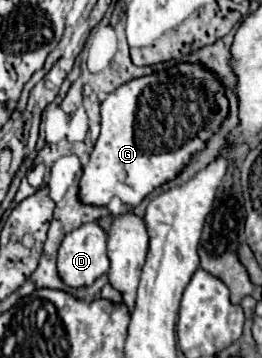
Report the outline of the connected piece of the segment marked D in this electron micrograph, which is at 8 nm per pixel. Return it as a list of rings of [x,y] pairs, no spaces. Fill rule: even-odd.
[[[86,223],[66,233],[58,249],[58,273],[68,287],[94,283],[108,271],[106,231],[98,223]]]

